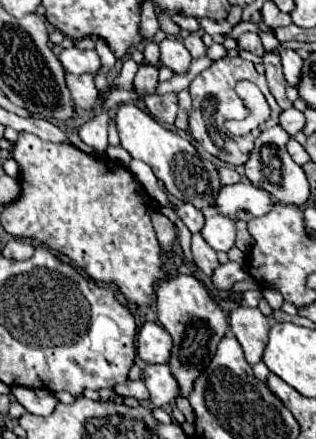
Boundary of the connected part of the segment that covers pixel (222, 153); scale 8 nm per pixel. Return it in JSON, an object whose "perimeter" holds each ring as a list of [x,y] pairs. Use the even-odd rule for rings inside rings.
{"perimeter":[[[227,57],[227,59],[221,59],[221,61],[215,61],[211,63],[209,69],[205,69],[203,73],[199,73],[191,85],[189,85],[189,93],[191,93],[191,99],[193,99],[193,111],[189,113],[189,131],[193,135],[193,139],[203,145],[203,149],[211,155],[215,155],[217,159],[221,161],[227,161],[231,165],[245,165],[251,151],[253,151],[253,141],[255,137],[267,129],[267,127],[273,127],[279,123],[279,115],[281,115],[281,107],[277,105],[277,101],[273,99],[273,95],[269,93],[269,87],[267,87],[267,81],[263,75],[259,75],[255,71],[255,65],[251,61],[245,61],[241,57]],[[239,79],[247,79],[247,81],[253,81],[259,85],[259,89],[263,91],[263,95],[267,97],[273,113],[271,113],[271,119],[267,123],[263,123],[261,127],[257,127],[255,131],[247,133],[247,135],[231,135],[227,129],[225,129],[225,121],[229,119],[245,119],[247,117],[247,109],[243,105],[243,101],[237,97],[235,93],[235,83]]]}

